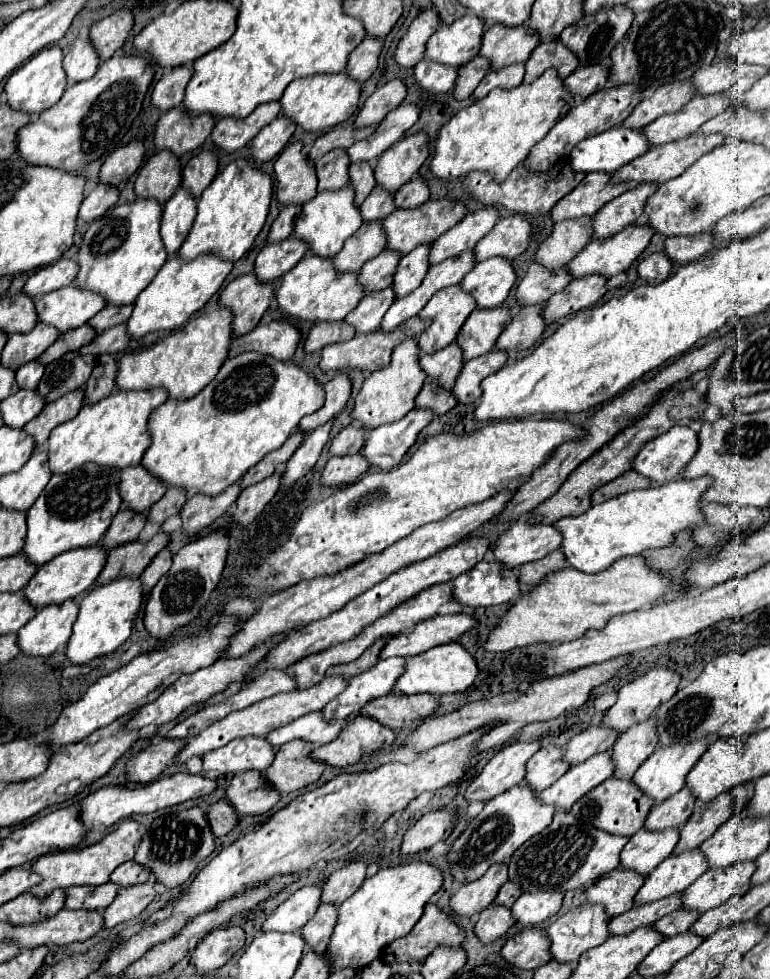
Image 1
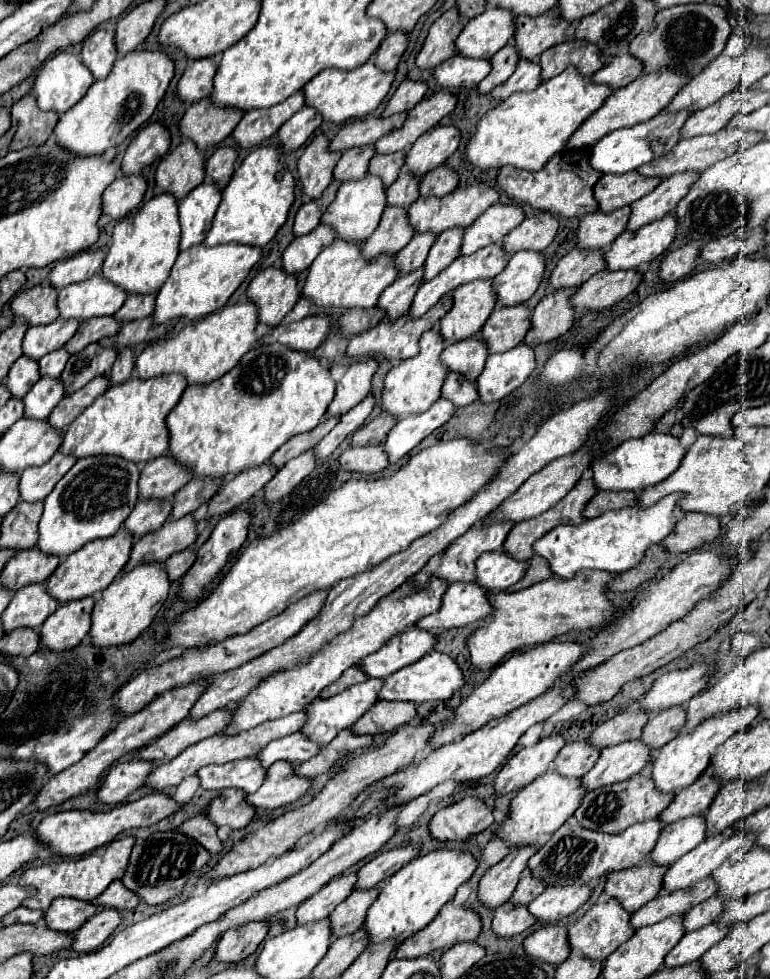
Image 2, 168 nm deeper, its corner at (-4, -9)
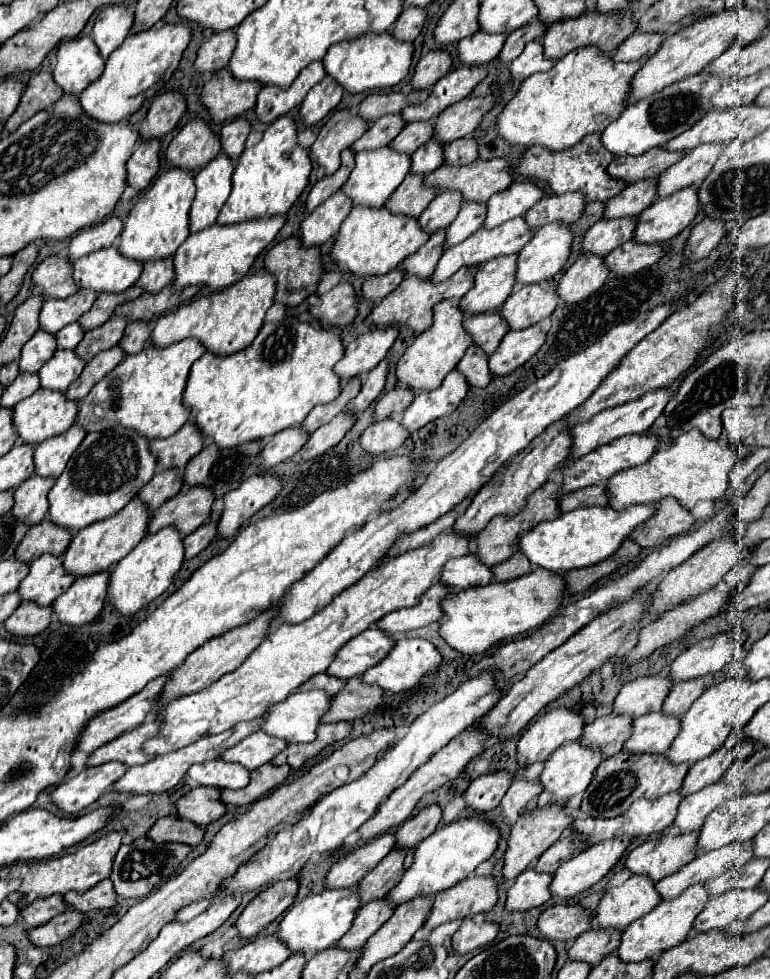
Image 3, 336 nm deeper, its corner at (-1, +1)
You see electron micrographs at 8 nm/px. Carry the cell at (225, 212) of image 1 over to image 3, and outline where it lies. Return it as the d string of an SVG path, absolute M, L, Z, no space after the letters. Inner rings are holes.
M289 116L277 118L265 130L265 136L253 148L247 148L235 166L233 172L233 190L225 202L217 222L219 224L237 224L245 220L257 220L263 216L287 214L293 202L309 184L309 174L313 170L309 150L297 144L297 124Z

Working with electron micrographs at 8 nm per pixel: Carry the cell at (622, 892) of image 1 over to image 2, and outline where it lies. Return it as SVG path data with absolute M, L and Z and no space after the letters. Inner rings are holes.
M650 862L638 864L624 872L616 872L608 876L604 894L610 896L612 900L618 900L628 914L634 914L646 902L656 898L662 886L664 872L666 872L664 866L656 866Z

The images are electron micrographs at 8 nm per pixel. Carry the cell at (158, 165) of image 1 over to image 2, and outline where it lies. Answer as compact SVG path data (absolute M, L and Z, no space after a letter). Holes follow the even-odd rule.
M184 140L160 160L154 180L160 192L182 200L204 180L204 154L190 140Z

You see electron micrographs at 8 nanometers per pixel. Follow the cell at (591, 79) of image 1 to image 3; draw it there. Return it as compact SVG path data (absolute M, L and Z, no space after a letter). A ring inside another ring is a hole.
M635 32L629 36L613 56L617 62L633 62L633 60L645 60L651 58L663 42L663 34L657 32Z

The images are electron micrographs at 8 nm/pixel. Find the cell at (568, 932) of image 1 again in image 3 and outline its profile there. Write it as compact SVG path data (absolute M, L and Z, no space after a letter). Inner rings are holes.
M633 874L621 886L613 886L605 892L593 922L599 928L625 930L633 920L651 912L659 902L661 896L655 890L655 880Z

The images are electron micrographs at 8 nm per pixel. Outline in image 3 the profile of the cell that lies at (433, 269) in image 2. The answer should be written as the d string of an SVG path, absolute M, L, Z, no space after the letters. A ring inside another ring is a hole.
M463 202L461 214L447 226L447 248L467 240L485 222L485 202Z

